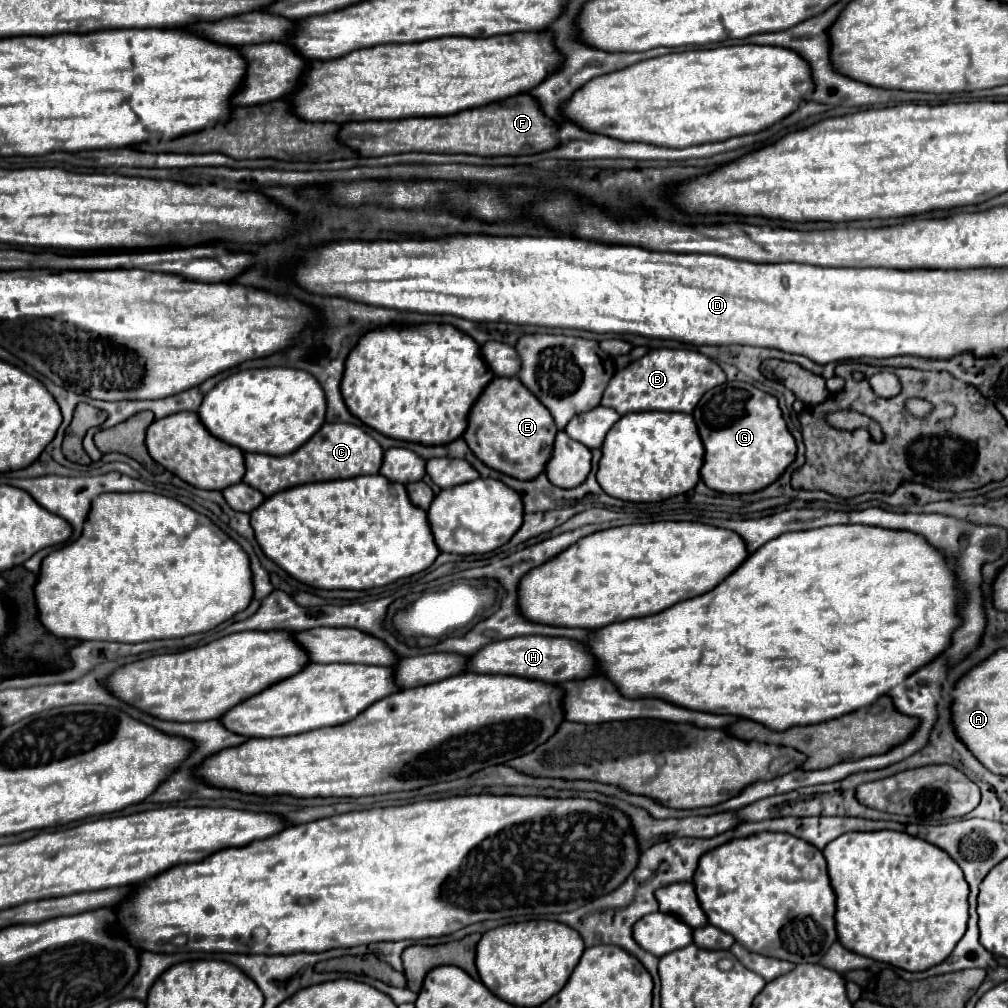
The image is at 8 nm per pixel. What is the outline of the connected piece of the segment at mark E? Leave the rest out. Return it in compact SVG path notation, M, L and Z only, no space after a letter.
M496 376L472 406L468 428L462 436L470 450L490 468L520 480L530 480L530 476L544 472L556 432L550 412L542 408L542 402L516 376Z

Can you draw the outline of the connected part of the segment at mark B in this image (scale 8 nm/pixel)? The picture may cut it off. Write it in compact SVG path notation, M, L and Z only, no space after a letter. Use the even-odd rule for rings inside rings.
M654 348L648 354L644 354L640 360L630 362L626 368L618 370L612 376L600 404L614 408L620 416L628 412L644 412L644 410L690 414L704 392L724 382L726 382L726 376L722 368L712 358L700 352Z

